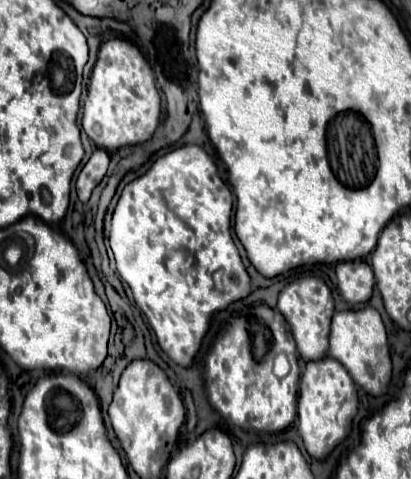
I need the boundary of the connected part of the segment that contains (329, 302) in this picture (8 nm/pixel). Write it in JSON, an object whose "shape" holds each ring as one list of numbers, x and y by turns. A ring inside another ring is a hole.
{"shape":[[308,275,288,283,278,297,278,311,286,317,296,339,298,353,304,361,322,359,326,355,326,341,330,335,330,319,334,315,334,299,324,279]]}

